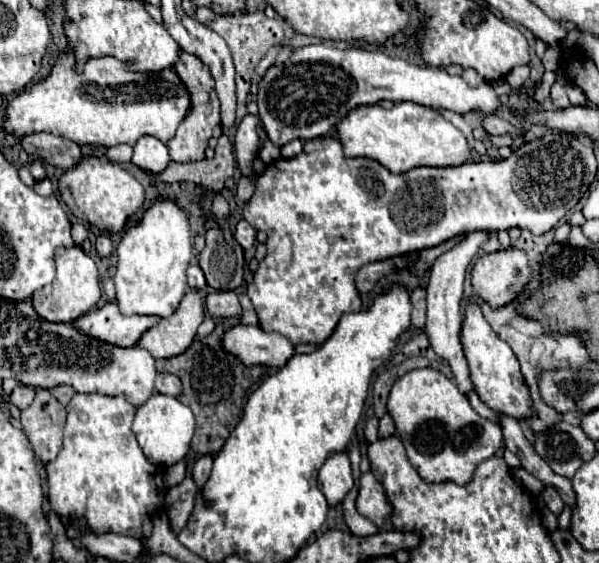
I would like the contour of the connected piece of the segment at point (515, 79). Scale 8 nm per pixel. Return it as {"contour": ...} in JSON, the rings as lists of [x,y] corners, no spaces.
{"contour":[[[528,65],[517,66],[512,69],[505,77],[505,81],[509,83],[513,89],[520,88],[529,81],[530,67]]]}

